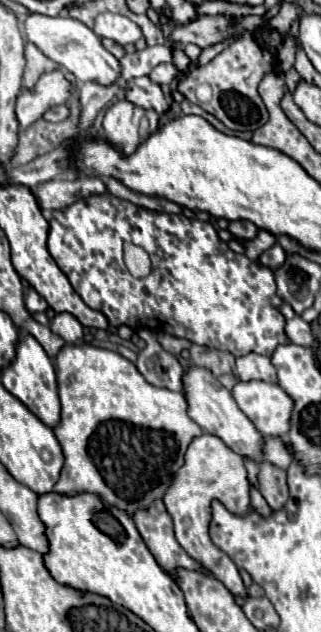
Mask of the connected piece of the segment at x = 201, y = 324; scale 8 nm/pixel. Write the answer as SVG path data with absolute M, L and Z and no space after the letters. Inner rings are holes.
M111 193L91 195L73 203L67 209L53 211L49 219L49 239L47 247L51 257L57 261L61 271L67 275L71 287L79 297L91 307L101 311L111 327L149 327L153 331L165 329L175 337L185 337L191 343L215 347L221 351L231 351L235 357L247 355L251 351L271 357L279 343L289 343L283 327L285 319L279 313L279 303L275 295L273 269L263 267L245 255L233 253L225 243L219 241L217 231L211 223L189 219L185 215L157 213L145 207L133 205L125 199L113 197ZM133 243L143 247L151 255L153 269L147 277L135 279L123 263L123 245Z

